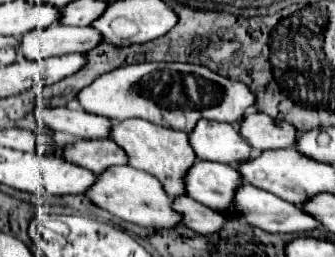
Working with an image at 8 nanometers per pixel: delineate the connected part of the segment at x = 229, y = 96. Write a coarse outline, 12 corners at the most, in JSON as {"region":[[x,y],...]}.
{"region":[[143,62],[79,92],[85,112],[191,132],[255,96],[201,64]]}

